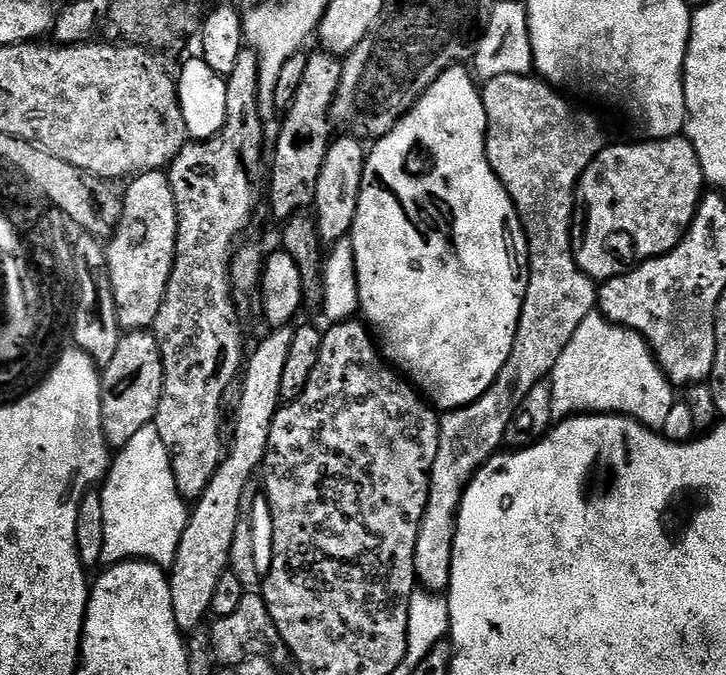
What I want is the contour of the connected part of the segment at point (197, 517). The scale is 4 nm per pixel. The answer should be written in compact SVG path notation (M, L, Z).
M291 327L278 328L267 333L269 336L257 346L256 349L251 349L250 355L247 357L246 363L242 368L242 380L244 376L244 385L240 388L240 401L236 404L236 429L232 432L232 445L227 445L226 455L221 459L218 470L214 474L214 478L210 478L210 486L206 486L206 490L200 499L195 501L191 505L190 515L188 518L188 525L186 530L182 530L182 538L178 542L178 550L176 551L176 557L172 563L171 569L168 572L168 585L170 586L170 602L174 602L174 622L180 628L181 633L192 634L201 627L200 624L204 619L207 621L209 619L210 613L212 611L212 603L214 602L214 590L218 586L218 578L222 578L224 572L229 571L228 563L230 562L230 546L234 546L234 526L238 526L238 518L242 515L242 509L240 508L244 504L244 495L248 492L248 483L252 480L252 475L259 473L261 471L262 465L264 463L264 455L268 453L268 443L270 442L270 426L274 422L277 412L280 411L282 407L282 401L280 398L280 391L282 390L282 369L286 366L286 357L290 355L290 342L294 342L294 331Z

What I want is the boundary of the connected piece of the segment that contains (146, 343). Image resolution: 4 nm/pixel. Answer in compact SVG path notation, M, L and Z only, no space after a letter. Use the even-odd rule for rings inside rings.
M151 331L124 332L118 342L118 350L110 363L103 365L102 426L108 447L119 450L142 430L142 426L153 423L160 399L164 397L164 363L155 336Z

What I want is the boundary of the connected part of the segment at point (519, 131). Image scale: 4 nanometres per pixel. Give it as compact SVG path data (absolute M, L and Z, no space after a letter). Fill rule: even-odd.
M502 74L483 85L482 95L488 123L486 134L488 161L494 174L498 174L502 186L506 186L526 234L528 285L510 358L506 358L506 366L502 366L490 390L486 390L486 394L482 394L482 398L478 398L473 404L467 404L465 408L455 408L452 412L444 412L440 416L438 458L434 458L434 466L430 474L428 505L422 514L422 526L418 530L418 542L414 546L414 570L419 587L437 594L444 588L447 579L452 517L461 512L469 484L484 463L501 451L504 435L522 398L526 398L526 394L530 394L534 386L551 377L562 350L566 350L566 342L574 338L574 330L578 330L582 318L593 312L598 304L597 281L589 278L576 265L576 255L572 252L572 214L576 210L576 184L580 181L580 175L586 170L586 166L590 166L594 157L606 147L603 126L590 113L571 108L568 105L567 95L561 94L548 81L532 74L526 76Z

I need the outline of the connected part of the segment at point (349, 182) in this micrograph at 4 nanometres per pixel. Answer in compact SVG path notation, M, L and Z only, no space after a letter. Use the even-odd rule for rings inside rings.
M356 138L333 139L328 146L326 162L322 162L322 174L318 174L318 190L314 215L320 231L321 241L325 245L337 244L351 233L354 226L354 214L358 214L358 198L362 186L362 174L366 159L366 148Z

